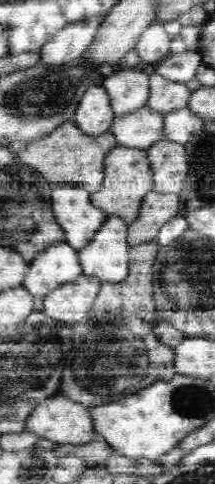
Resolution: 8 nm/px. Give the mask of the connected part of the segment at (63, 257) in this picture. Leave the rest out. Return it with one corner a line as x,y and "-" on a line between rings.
65,241
43,249
28,266
21,285
35,297
44,297
58,286
73,282
82,275
78,250

